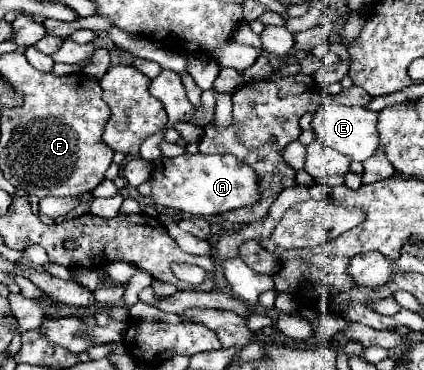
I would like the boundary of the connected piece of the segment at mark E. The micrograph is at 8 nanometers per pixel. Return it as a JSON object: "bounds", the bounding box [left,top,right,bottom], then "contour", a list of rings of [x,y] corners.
{"bounds":[312,103,380,161],"contour":[[[336,103],[322,105],[312,119],[312,131],[316,133],[316,139],[322,145],[350,157],[352,161],[366,161],[370,155],[374,155],[374,151],[380,145],[376,125],[378,125],[378,113],[372,113],[366,107],[344,107]]]}

